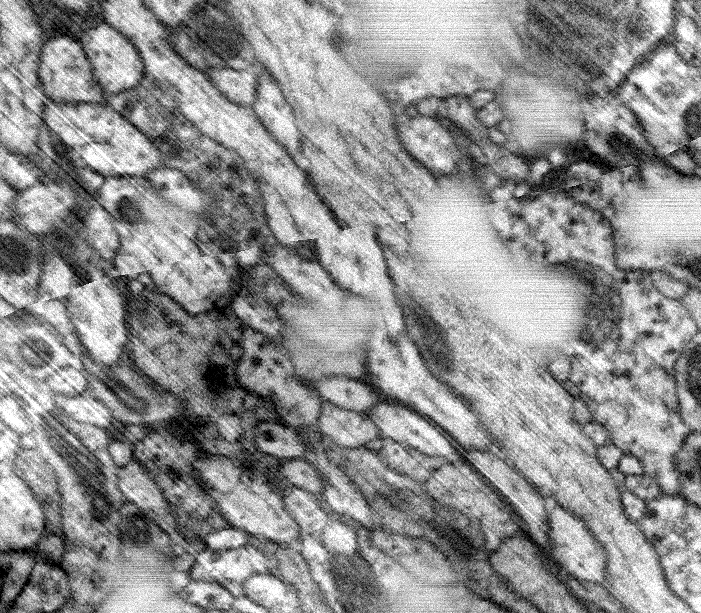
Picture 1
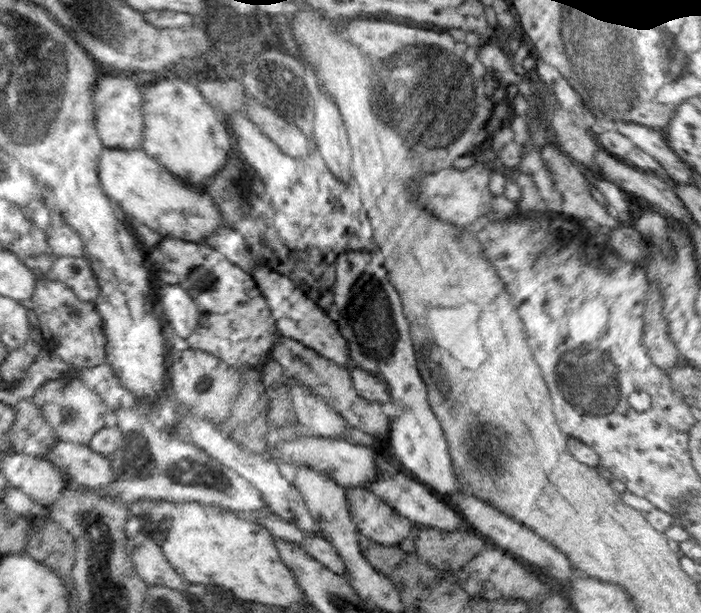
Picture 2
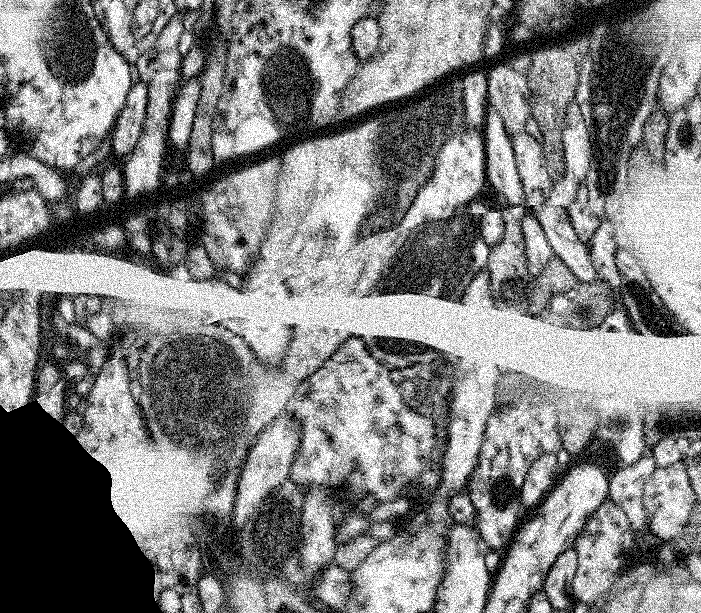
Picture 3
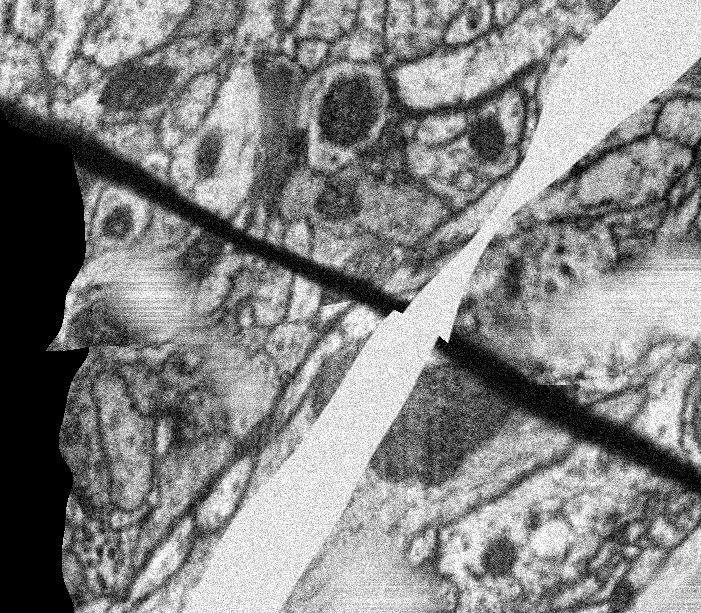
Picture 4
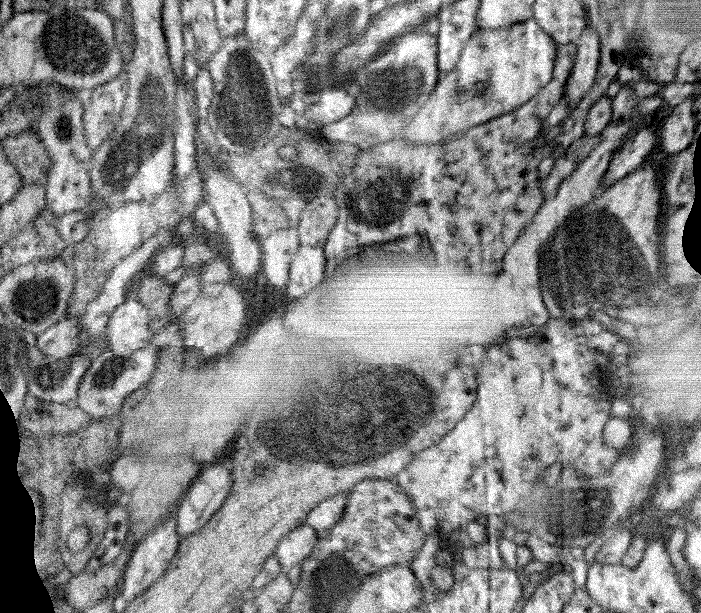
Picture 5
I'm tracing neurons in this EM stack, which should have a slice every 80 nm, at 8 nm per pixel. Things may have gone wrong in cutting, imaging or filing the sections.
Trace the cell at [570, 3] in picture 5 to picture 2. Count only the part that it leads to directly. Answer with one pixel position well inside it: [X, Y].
[118, 102]

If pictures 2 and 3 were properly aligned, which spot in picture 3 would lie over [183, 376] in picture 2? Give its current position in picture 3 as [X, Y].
[588, 433]

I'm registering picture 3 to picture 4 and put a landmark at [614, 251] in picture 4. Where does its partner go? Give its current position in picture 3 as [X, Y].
[361, 494]

